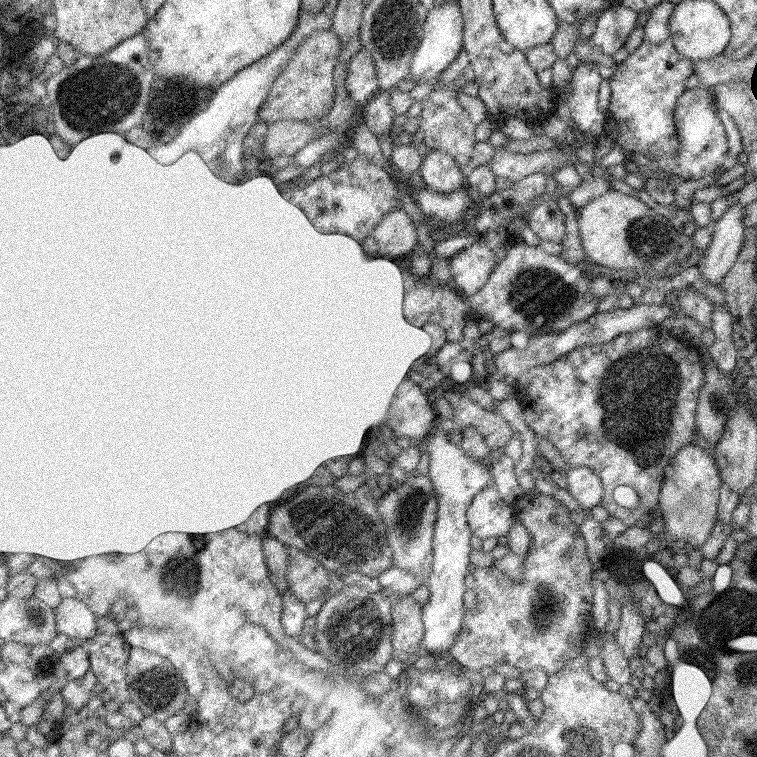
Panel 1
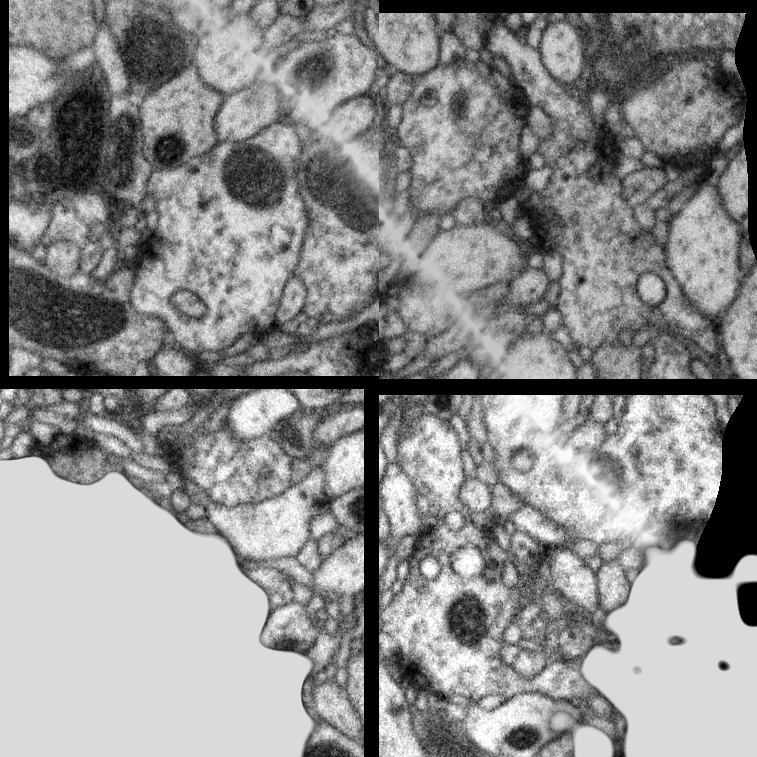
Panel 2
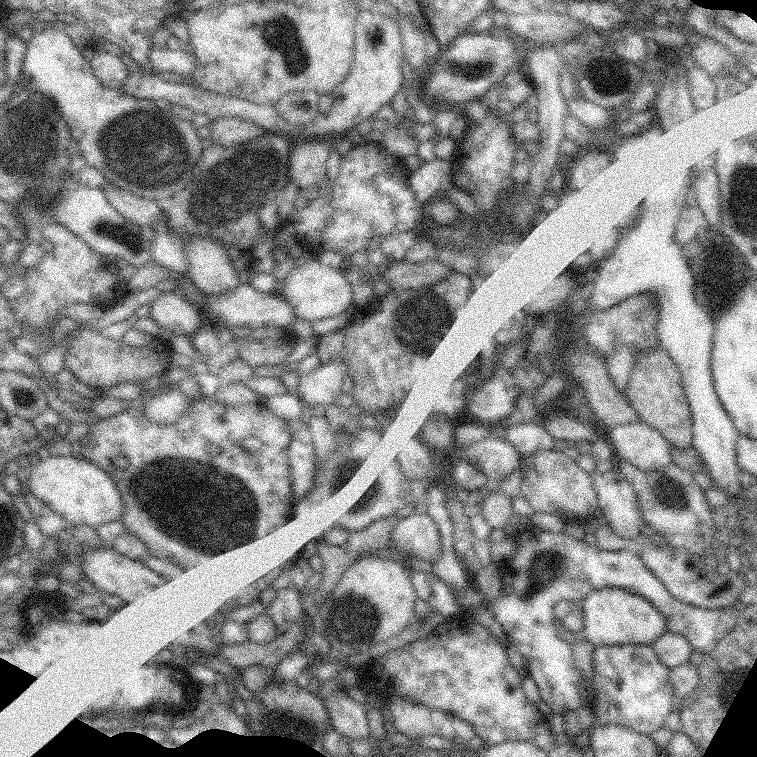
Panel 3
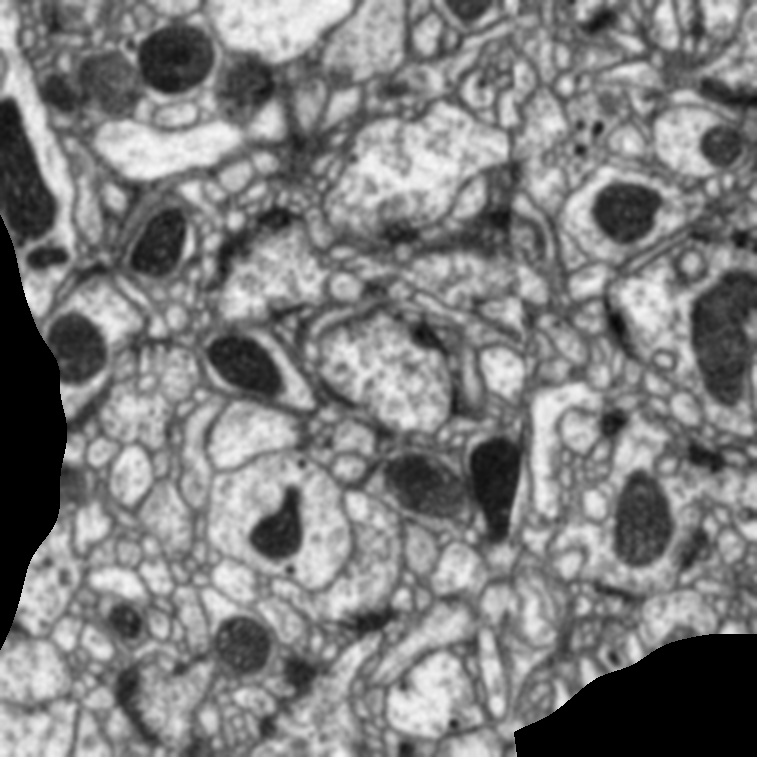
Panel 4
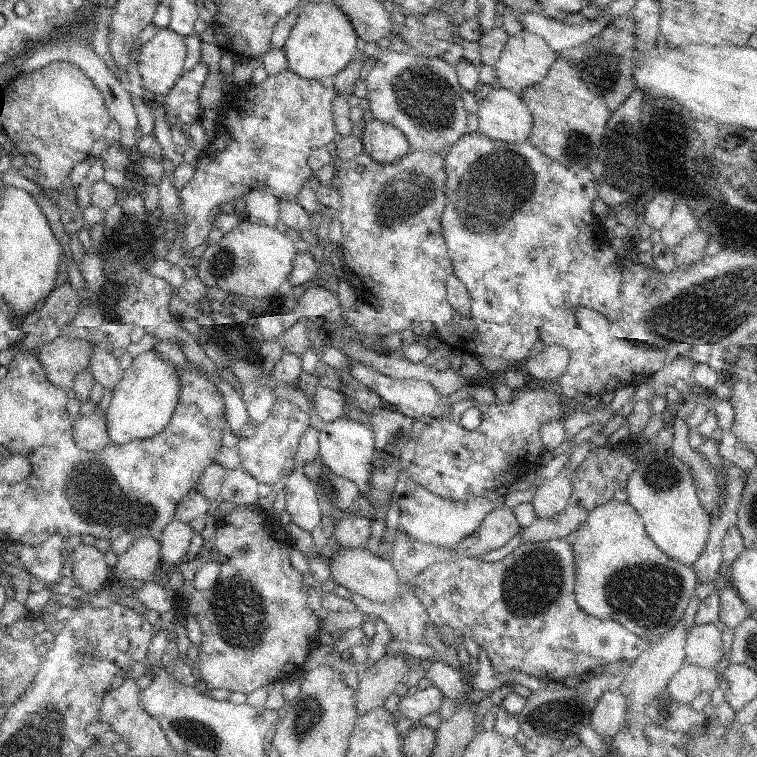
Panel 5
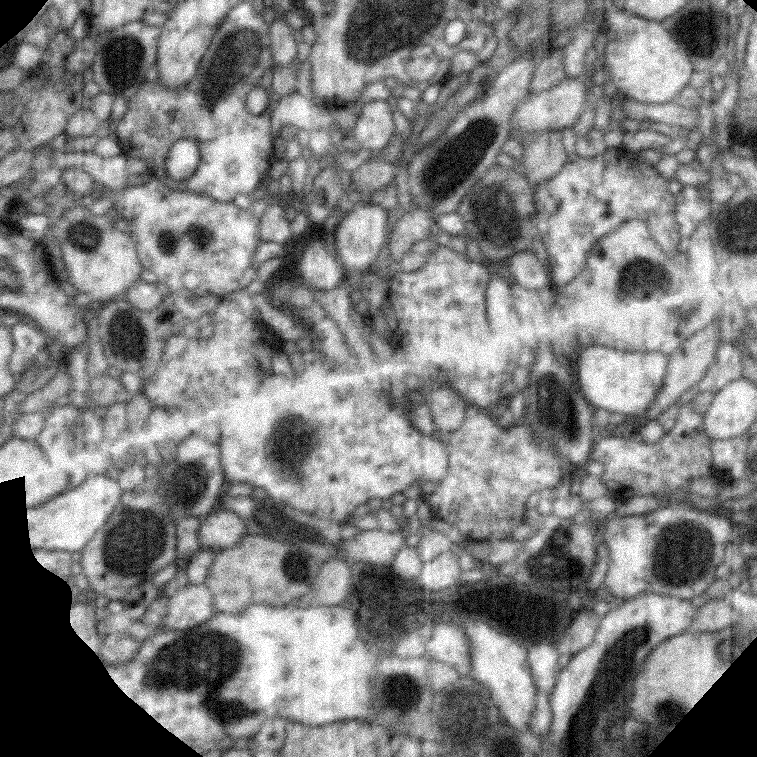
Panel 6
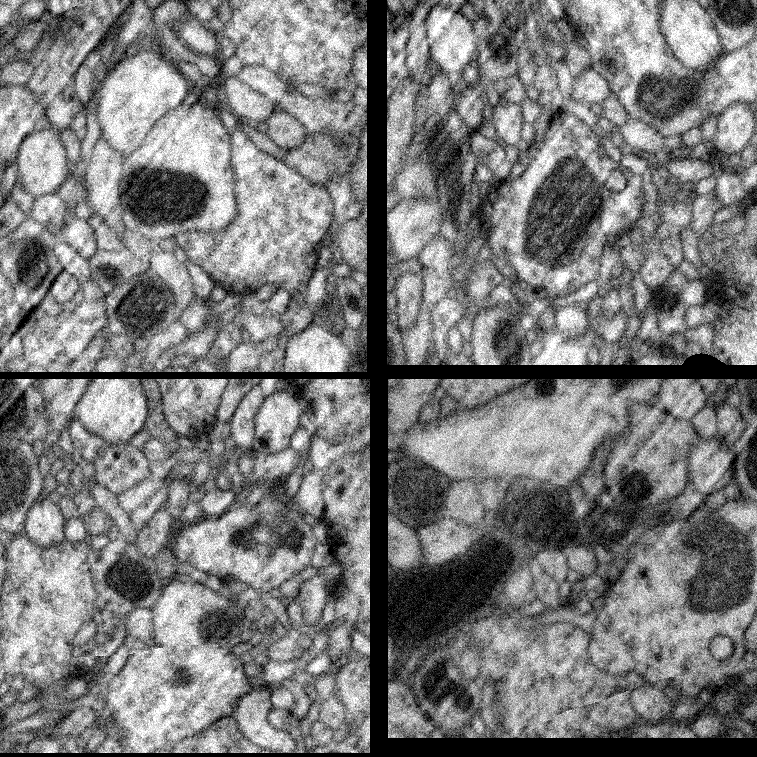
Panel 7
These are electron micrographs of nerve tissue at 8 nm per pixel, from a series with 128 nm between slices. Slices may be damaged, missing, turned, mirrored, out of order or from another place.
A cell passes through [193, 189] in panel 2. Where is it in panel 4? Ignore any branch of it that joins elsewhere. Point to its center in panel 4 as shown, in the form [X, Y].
[399, 176]

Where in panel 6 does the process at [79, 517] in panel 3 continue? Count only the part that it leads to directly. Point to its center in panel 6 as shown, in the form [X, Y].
[192, 23]

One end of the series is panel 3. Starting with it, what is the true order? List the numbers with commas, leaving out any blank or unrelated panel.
3, 1, 4, 6, 7, 5, 2

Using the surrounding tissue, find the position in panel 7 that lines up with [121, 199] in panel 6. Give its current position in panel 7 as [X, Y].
[253, 667]

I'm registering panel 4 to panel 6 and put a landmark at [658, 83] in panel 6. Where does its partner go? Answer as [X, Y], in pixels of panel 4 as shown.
[402, 693]

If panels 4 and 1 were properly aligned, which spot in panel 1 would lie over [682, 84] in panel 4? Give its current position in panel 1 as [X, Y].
[602, 174]

